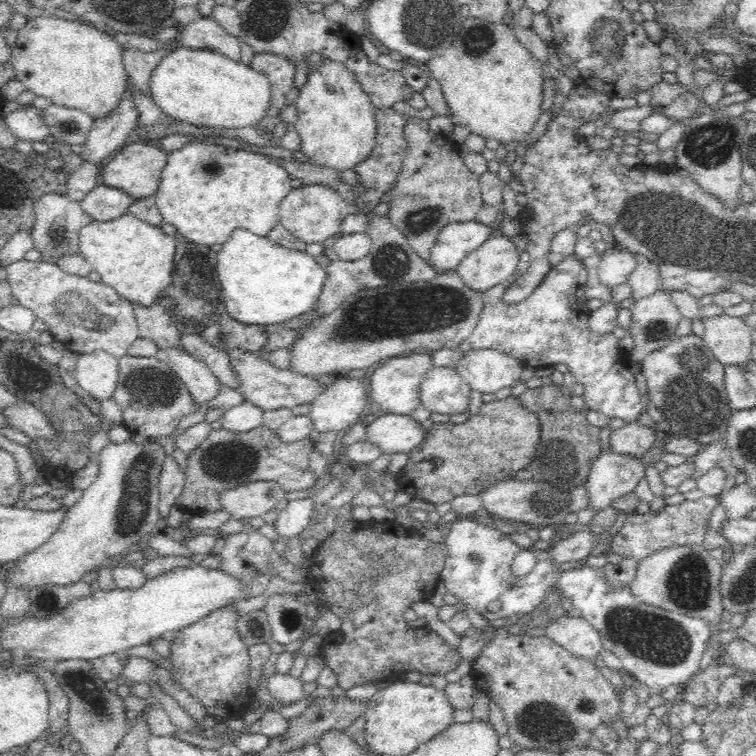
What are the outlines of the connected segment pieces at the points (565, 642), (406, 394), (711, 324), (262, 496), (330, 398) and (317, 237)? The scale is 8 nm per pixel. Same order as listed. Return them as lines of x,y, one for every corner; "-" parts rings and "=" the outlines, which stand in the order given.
566,615
550,622
545,627
546,637
568,650
572,656
595,661
603,650
596,629
582,617
=
411,352
400,357
388,359
372,369
370,388
372,388
372,402
380,406
379,410
395,415
411,415
420,405
419,388
432,368
433,362
430,352
=
726,315
703,318
705,331
702,335
704,345
710,349
714,358
724,366
744,367
751,359
753,329
740,317
=
254,481
228,488
219,499
221,509
239,521
262,517
275,511
277,504
284,500
285,490
276,481
=
338,376
314,399
309,416
319,434
347,432
367,412
363,380
=
311,184
292,189
279,206
279,222
271,228
270,240
281,244
287,249
305,251
306,244
330,244
340,236
341,224
353,212
348,204
335,190
330,187

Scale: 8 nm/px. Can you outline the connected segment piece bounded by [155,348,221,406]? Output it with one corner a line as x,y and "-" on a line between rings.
158,349
155,357
176,373
198,406
206,404
218,394
221,384
212,371
206,364
194,359
185,349

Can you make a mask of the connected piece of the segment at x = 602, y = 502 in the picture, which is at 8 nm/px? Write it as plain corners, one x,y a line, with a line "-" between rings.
601,448
585,482
592,511
598,513
612,508
614,500
634,492
638,482
645,478
645,470
640,457

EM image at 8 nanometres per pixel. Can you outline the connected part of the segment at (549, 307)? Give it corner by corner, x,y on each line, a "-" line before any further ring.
575,254
552,266
546,274
546,278
534,289
531,296
527,297
520,304
505,304
504,292
511,281
504,281
483,293
483,310
478,324
470,333
470,336
463,340
458,348
462,351
490,349
506,353
508,356
521,360
526,367
534,368
548,367
555,364
566,364
570,373
576,378
578,384
584,386
582,398
586,408
597,410
608,416
608,418
620,418
625,423
636,422
638,416
644,409
640,403
640,392
635,385
634,374
628,369
629,345
621,342
613,333
598,335
590,330
588,319
588,298
585,296
584,286
586,277
583,273
581,258

